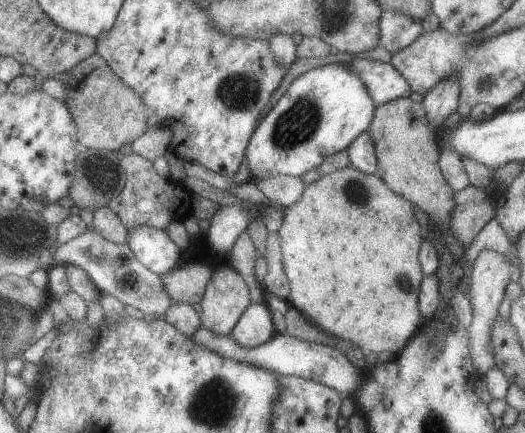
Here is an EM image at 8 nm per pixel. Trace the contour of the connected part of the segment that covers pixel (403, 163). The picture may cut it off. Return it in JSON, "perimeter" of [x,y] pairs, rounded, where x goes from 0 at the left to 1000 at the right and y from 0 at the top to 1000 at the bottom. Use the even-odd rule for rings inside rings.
{"perimeter":[[[779,224],[754,226],[714,242],[697,307],[710,326],[722,411],[750,446],[762,448],[787,476],[802,480],[813,494],[817,513],[829,515],[834,529],[842,531],[842,547],[853,564],[869,607],[886,575],[853,533],[853,503],[863,473],[867,473],[861,457],[863,439],[840,402],[834,381],[838,342],[830,330],[827,305],[815,289],[806,242],[783,233]]]}

